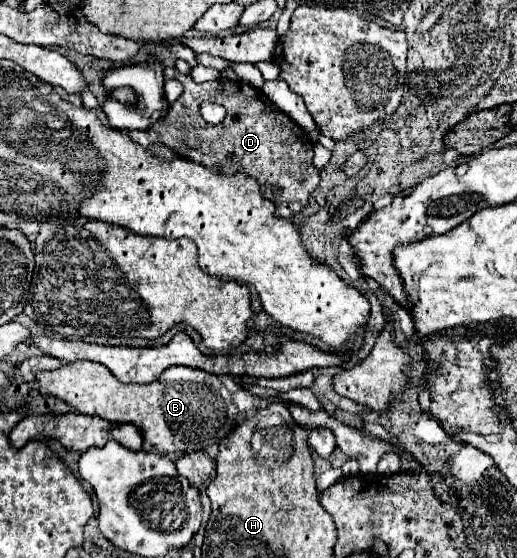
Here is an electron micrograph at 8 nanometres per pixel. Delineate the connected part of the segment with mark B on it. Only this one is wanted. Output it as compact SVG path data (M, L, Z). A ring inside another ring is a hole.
M76 360L70 362L58 370L52 372L38 372L36 374L40 392L52 394L68 402L76 412L86 414L86 416L100 416L110 422L134 422L140 426L142 436L148 444L152 444L156 450L162 454L168 452L192 452L206 448L208 444L218 444L240 420L248 418L252 412L258 408L266 408L268 404L274 402L274 398L256 398L250 392L246 392L238 382L234 382L232 376L216 376L208 374L198 368L188 368L188 366L170 366L160 374L158 380L150 384L122 384L120 380L114 378L114 374L98 364L98 362L88 362L88 360Z

